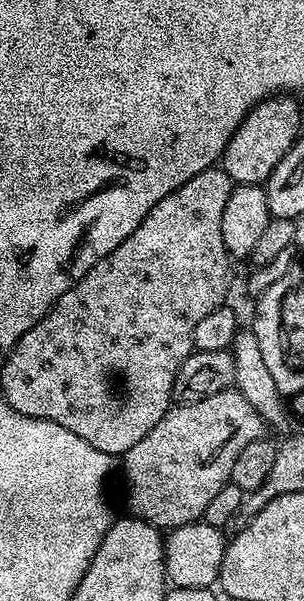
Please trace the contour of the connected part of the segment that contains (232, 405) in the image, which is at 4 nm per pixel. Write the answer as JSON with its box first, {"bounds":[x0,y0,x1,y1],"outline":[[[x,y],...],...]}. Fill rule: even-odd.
{"bounds":[124,387,264,530],"outline":[[[229,387],[223,392],[205,396],[203,400],[191,400],[171,407],[169,412],[124,453],[126,460],[126,492],[130,495],[129,511],[139,518],[145,518],[159,530],[173,530],[182,524],[201,521],[206,515],[208,502],[220,494],[225,484],[231,483],[236,458],[248,442],[263,439],[264,421],[262,415],[248,402],[240,391]]]}

